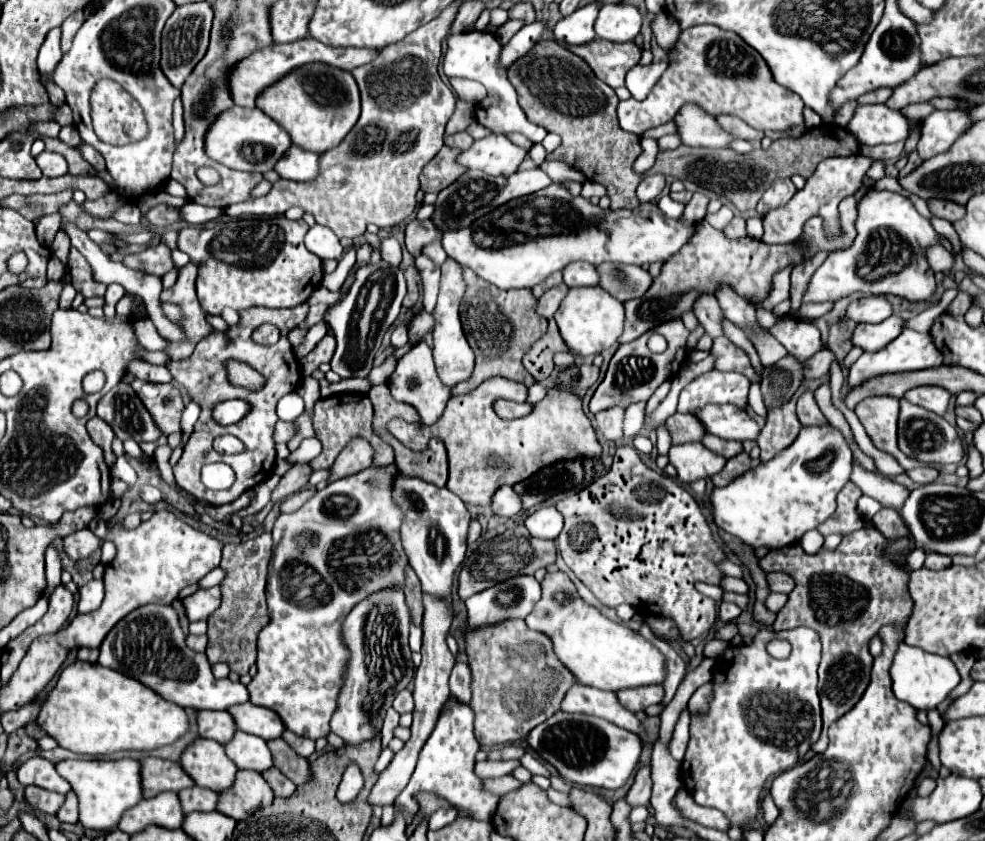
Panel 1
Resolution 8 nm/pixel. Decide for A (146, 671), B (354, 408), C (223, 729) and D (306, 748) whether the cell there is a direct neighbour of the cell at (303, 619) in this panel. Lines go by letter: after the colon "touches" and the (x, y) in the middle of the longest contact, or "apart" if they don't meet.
A: touches (247, 692)
B: touches (383, 465)
C: apart
D: touches (299, 735)

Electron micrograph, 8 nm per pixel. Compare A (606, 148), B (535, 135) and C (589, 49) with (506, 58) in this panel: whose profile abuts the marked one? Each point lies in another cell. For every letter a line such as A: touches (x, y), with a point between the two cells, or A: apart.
A: touches (524, 54)
B: touches (497, 60)
C: apart

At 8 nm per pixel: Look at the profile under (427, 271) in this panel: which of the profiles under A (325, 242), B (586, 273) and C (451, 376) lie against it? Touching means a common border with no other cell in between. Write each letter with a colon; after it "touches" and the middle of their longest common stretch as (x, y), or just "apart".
A: apart
B: apart
C: touches (438, 289)

